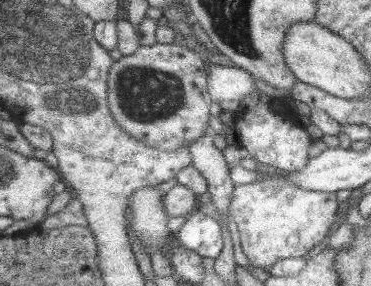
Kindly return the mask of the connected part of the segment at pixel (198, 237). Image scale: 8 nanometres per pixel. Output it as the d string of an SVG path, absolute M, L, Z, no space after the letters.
M198 209L187 217L186 223L175 236L185 248L197 251L203 257L216 259L224 249L223 225Z

